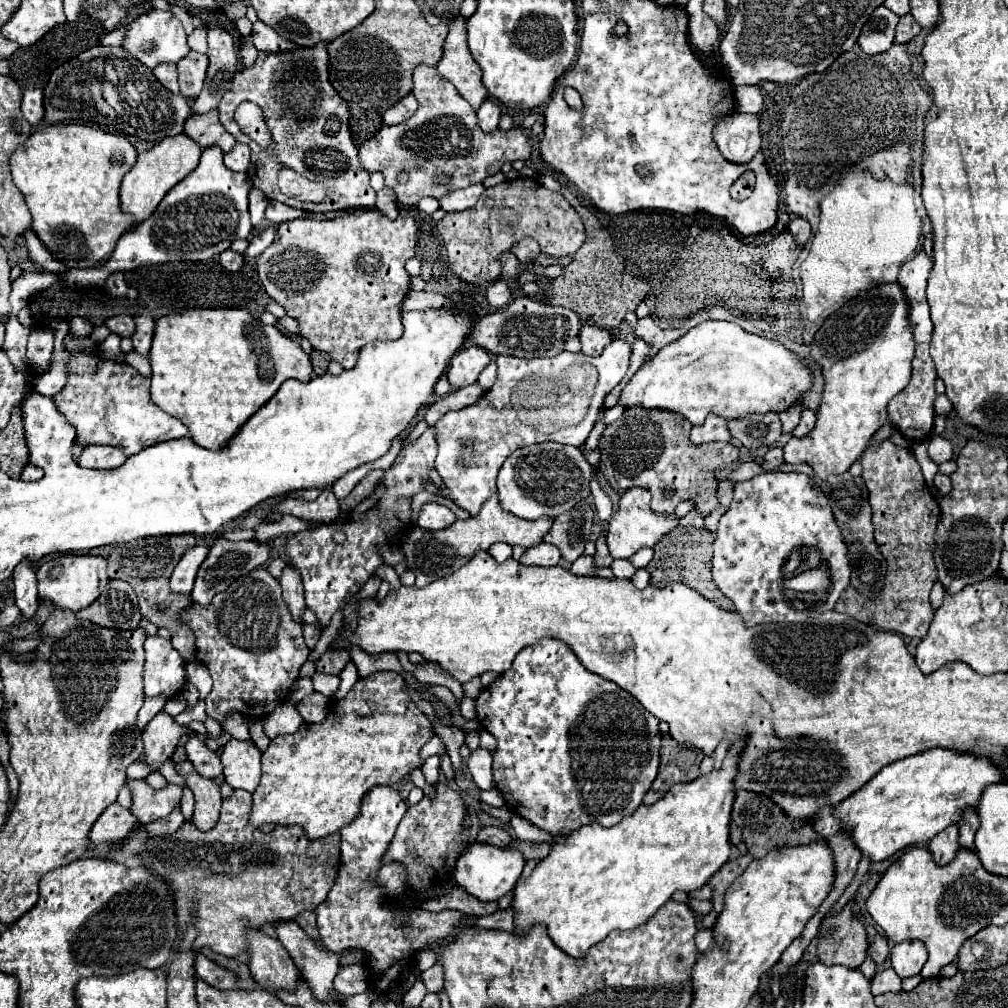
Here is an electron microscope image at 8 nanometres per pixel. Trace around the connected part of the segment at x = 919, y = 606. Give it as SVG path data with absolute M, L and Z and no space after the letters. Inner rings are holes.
M884 441L880 447L868 447L860 457L860 463L864 469L862 479L868 489L868 503L872 507L876 545L888 561L888 571L876 601L870 603L862 599L856 589L848 587L836 603L836 611L876 629L924 639L934 619L934 609L930 605L930 589L936 583L932 551L940 507L924 483L920 465L906 447Z

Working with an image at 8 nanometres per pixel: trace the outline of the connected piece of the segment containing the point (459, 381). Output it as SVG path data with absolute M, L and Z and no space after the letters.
M478 345L462 349L462 353L454 355L450 369L448 369L448 381L452 389L462 389L478 381L478 375L484 371L484 367L490 363L490 353Z

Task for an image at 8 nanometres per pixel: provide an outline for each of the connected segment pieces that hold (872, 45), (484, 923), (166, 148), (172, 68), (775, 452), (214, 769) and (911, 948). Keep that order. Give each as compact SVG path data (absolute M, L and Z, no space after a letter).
M884 5L874 9L874 13L866 21L866 25L862 27L862 33L858 37L858 45L862 47L862 51L868 55L888 51L894 43L898 19L900 17L896 13L892 13L890 9L886 9Z
M512 907L506 911L496 911L486 917L478 917L474 923L474 929L500 929L500 931L512 931L514 929L514 911Z
M184 133L174 135L174 137L166 137L160 143L156 143L152 149L140 153L136 163L132 165L132 169L122 179L122 187L120 187L122 209L126 213L132 213L136 217L136 223L150 217L154 213L154 209L158 207L158 203L162 201L162 197L178 181L182 181L188 173L192 173L198 167L200 153L202 153L202 149L198 147L198 143L190 137L186 137Z
M166 63L166 65L158 65L152 69L156 79L166 85L172 93L178 93L178 71L176 71L176 65L174 63Z
M770 447L768 449L768 453L764 455L764 469L774 469L774 467L778 467L778 465L782 465L784 463L784 457L782 457L782 447Z
M190 737L188 743L184 745L184 751L188 761L194 765L196 773L200 773L202 777L216 779L222 775L220 757L214 751L210 751L198 737Z
M912 939L912 941L902 941L902 943L896 943L892 947L892 953L890 953L890 963L892 963L892 969L902 977L914 977L914 975L920 975L924 963L928 961L928 951L926 951L926 945L918 939Z

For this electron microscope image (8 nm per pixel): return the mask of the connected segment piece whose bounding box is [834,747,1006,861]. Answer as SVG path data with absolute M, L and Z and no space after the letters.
M934 747L886 765L858 793L842 801L834 815L842 819L842 829L850 831L870 861L882 861L904 847L926 843L948 825L958 823L966 807L978 807L988 785L1004 781L1004 773L988 757Z

